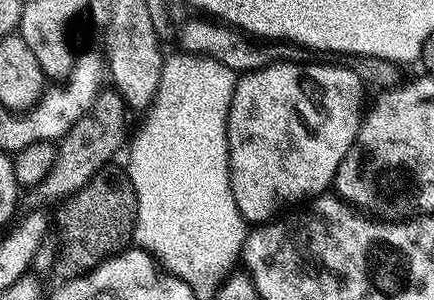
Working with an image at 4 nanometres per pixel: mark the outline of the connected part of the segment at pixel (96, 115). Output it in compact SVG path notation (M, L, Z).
M115 89L99 91L88 113L84 113L84 117L80 117L80 121L76 121L76 125L72 125L72 129L68 129L68 133L57 144L56 161L52 169L48 169L48 177L44 177L44 181L29 192L30 199L34 202L31 204L46 205L42 203L48 203L52 199L61 201L67 195L83 190L93 180L95 173L113 160L110 158L121 149L122 142L123 147L127 142L126 111L128 112L128 104L121 92Z

